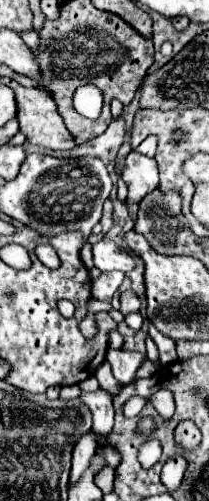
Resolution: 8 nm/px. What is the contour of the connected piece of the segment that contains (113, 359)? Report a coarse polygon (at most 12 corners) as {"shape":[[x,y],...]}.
{"shape":[[109,349],[105,357],[119,383],[133,383],[139,351]]}

